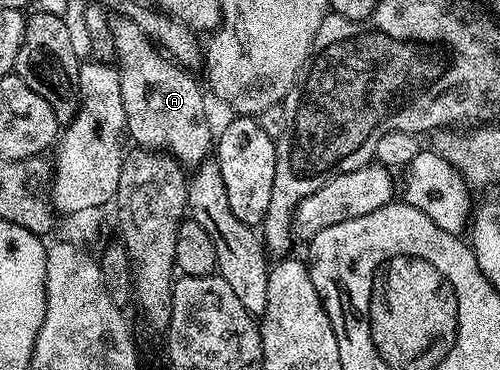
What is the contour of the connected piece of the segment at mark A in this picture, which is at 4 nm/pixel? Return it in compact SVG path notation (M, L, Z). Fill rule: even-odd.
M114 17L114 18L111 18L111 20L110 20L110 27L111 27L111 31L112 31L112 37L115 38L116 66L118 68L118 76L120 77L120 101L124 101L124 113L126 114L126 131L128 132L129 138L131 135L131 137L134 138L136 142L138 142L135 144L137 144L137 146L139 148L142 148L142 149L145 149L148 151L153 151L155 153L161 153L163 155L172 156L175 161L182 164L183 168L186 168L186 169L193 169L193 168L197 167L198 164L207 162L209 155L206 155L206 154L208 154L209 151L211 154L211 151L212 151L212 135L211 135L211 139L210 139L210 123L208 120L206 120L206 99L207 99L207 96L204 94L204 91L203 91L204 96L202 96L202 91L200 88L198 88L197 81L194 80L192 76L190 76L193 74L187 73L185 70L183 70L183 68L181 68L181 67L175 65L173 62L171 62L171 60L169 58L167 58L167 56L165 54L163 54L163 52L161 50L159 50L159 48L157 46L155 46L155 44L150 42L148 36L145 35L144 32L142 32L142 30L140 29L140 25L132 25L132 21L128 21L127 19L124 19L121 17Z

